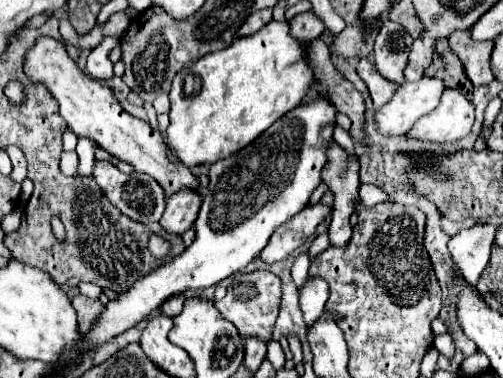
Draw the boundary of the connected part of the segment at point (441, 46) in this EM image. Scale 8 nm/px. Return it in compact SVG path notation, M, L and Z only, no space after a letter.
M446 38L436 42L434 62L426 68L426 76L444 82L446 88L460 88L460 90L464 90L464 96L468 100L472 100L472 84L466 78L466 74L464 74L464 70L460 66L460 60L448 48L448 40Z

